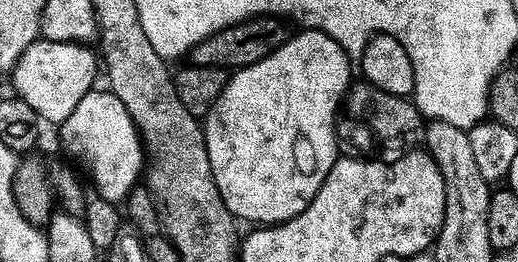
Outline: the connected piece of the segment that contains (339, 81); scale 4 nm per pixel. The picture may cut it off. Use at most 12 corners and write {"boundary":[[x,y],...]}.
{"boundary":[[300,29],[202,119],[237,220],[297,219],[336,164],[347,53]]}

